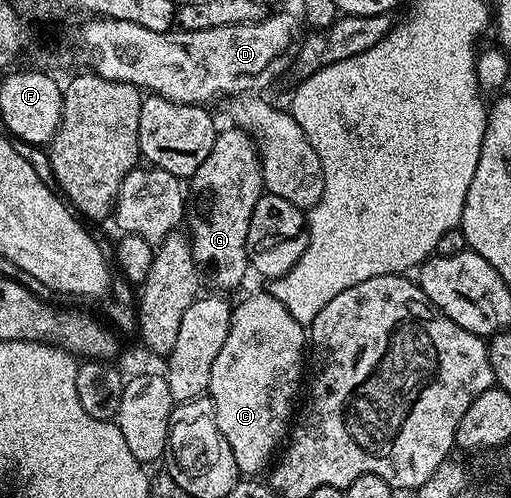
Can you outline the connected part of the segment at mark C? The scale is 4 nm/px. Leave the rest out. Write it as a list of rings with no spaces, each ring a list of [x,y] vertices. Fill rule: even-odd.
[[[261,290],[232,309],[229,333],[223,348],[219,350],[219,354],[216,354],[214,364],[211,366],[207,396],[213,401],[219,430],[223,438],[227,438],[227,446],[231,446],[231,454],[235,454],[238,473],[253,478],[261,474],[257,472],[264,473],[274,463],[291,428],[291,417],[295,412],[293,399],[296,398],[297,391],[300,388],[302,391],[303,388],[301,363],[304,360],[306,363],[306,329],[299,322],[295,322],[295,318],[291,318],[291,310],[287,310],[287,306],[279,302],[279,298],[270,296],[268,291]]]

